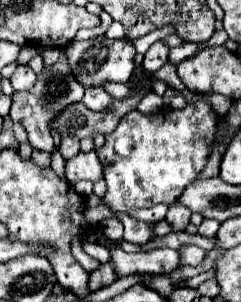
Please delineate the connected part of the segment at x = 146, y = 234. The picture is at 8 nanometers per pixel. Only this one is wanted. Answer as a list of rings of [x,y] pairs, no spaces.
[[[112,210],[114,215],[124,225],[124,240],[126,242],[136,242],[136,244],[146,244],[154,238],[154,226],[156,222],[142,222],[142,220],[136,220],[128,215],[124,215],[123,212]]]

